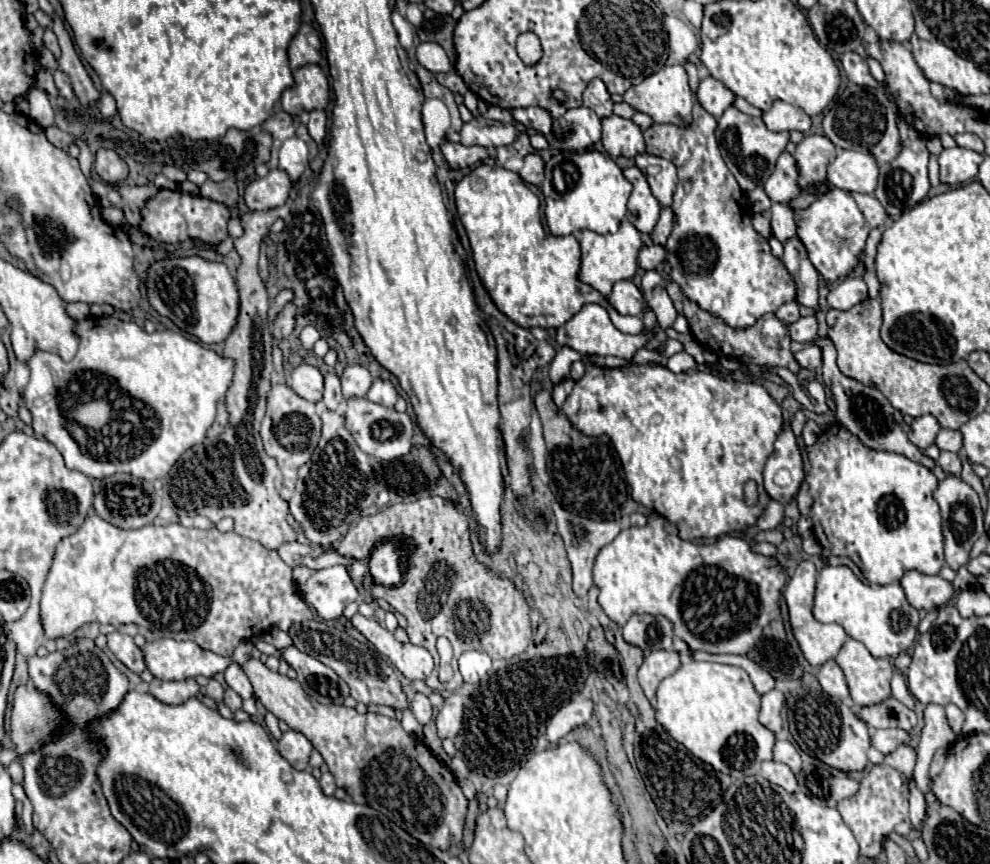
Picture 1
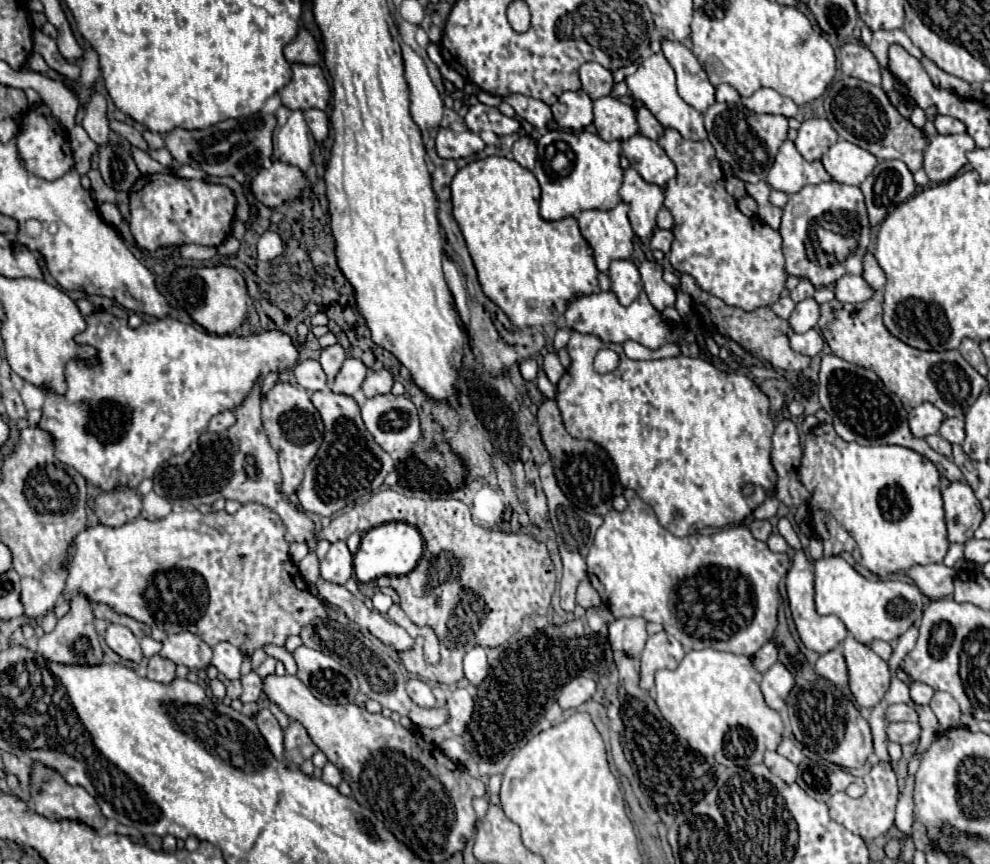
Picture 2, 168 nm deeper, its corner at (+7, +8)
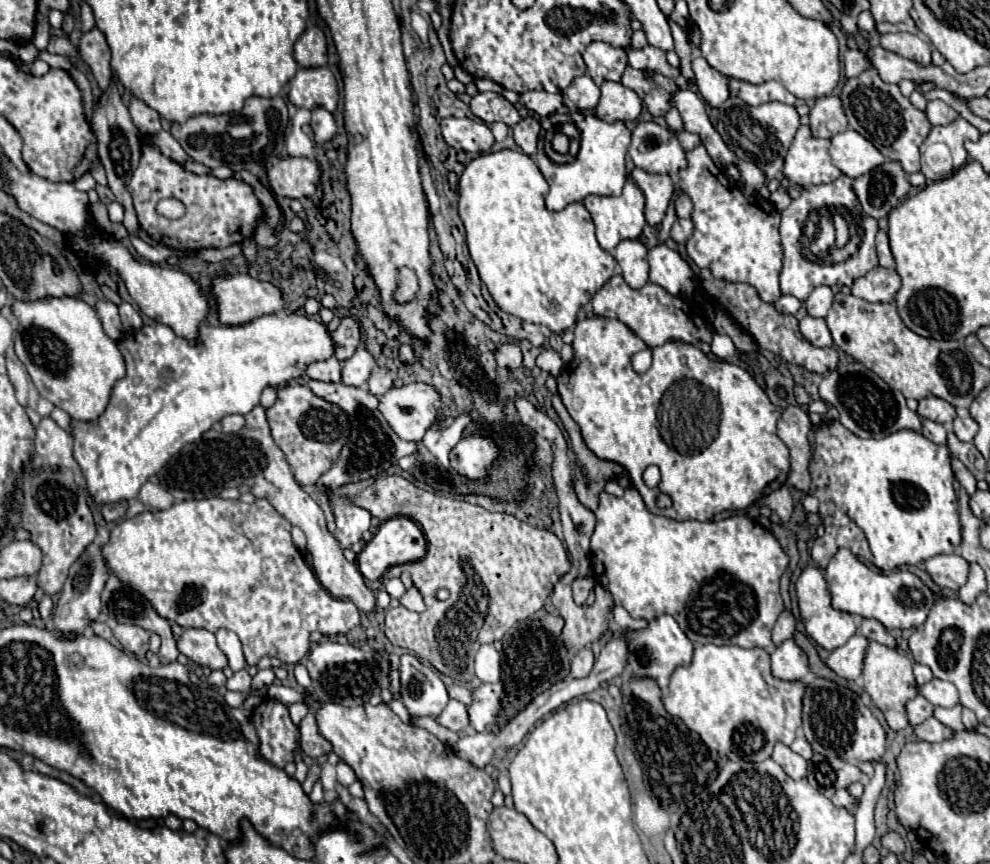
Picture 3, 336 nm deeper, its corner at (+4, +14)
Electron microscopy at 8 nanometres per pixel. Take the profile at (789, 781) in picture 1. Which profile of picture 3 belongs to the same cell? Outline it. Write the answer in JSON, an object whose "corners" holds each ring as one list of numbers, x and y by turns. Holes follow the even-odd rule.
{"corners":[[778,742,778,744,774,746,772,760,778,762,790,778,794,778,794,780,802,780,802,778,806,778,808,762,806,762,802,756,798,756,796,752,792,752,786,744]]}

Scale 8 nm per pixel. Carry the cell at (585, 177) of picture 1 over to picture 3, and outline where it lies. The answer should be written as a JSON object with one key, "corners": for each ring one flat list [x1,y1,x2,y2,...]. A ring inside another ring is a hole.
{"corners":[[568,112,560,114,560,120,554,124,574,122,580,130,580,148,570,162,554,162,548,156,548,150,538,150,536,164,544,174,546,182,550,184,550,192,546,196,548,210,562,210,572,202,582,202,588,194,598,196,620,196,624,186,624,158,631,143,631,132,624,126,624,122,604,122,598,120,592,112]]}

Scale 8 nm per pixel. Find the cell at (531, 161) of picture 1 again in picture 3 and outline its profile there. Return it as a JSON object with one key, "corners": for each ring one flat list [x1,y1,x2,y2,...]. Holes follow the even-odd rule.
{"corners":[[532,116,522,118,522,120,512,128,512,134,514,134,516,144,518,144,530,158,536,156,536,138,538,138,538,132,540,132,540,122,538,122,536,118,532,118]]}

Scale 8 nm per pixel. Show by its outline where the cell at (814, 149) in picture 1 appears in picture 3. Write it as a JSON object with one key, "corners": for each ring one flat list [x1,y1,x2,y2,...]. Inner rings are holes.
{"corners":[[838,96,818,98,814,108,810,110,810,128,814,136,832,138,834,136,834,128,830,126,832,122,840,124,840,132,848,130,848,120,842,108,842,100,838,100]]}

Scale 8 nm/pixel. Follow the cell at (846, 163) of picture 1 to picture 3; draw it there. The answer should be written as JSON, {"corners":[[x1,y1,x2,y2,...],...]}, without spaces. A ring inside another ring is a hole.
{"corners":[[854,130,832,136,830,156,834,166,850,178,858,178,884,162,884,156,874,148,874,144]]}

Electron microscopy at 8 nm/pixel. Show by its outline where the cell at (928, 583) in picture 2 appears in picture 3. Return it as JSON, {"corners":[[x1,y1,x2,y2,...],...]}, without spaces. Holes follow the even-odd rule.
{"corners":[[958,554,932,556,924,564,926,564,926,570,930,572,932,580,944,590,958,592,960,586,964,586,968,580,970,564,966,560,962,560,962,556,958,556]]}

